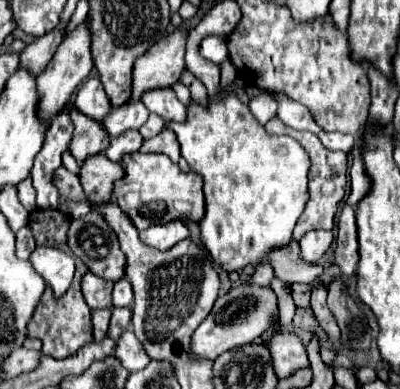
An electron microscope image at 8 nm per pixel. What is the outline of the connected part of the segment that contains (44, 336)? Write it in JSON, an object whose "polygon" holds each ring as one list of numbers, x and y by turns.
{"polygon":[[75,258,75,264,77,264,75,278,73,278,73,284,67,290,67,294,61,300,55,300,51,294,51,288,47,286,45,294,41,296,41,300,27,324,27,336,39,338,43,342,41,352,49,354,53,358,67,358,69,354,75,354,81,346,85,346,93,340,93,336,91,336,91,308,87,306,87,302,81,294,81,286,79,286,81,276,87,272,87,266,79,258]]}

